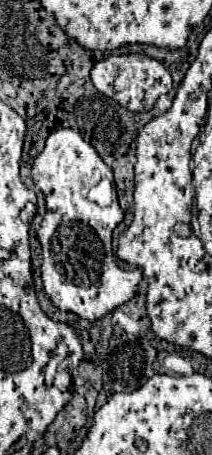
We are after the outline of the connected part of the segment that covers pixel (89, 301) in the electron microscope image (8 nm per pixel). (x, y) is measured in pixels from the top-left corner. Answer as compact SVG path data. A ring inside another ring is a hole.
M73 129L53 131L31 167L31 179L47 201L47 213L37 231L43 249L43 291L57 309L71 311L87 321L97 321L127 303L137 293L141 281L141 271L121 269L113 259L111 233L123 221L117 199L113 199L109 207L87 199L89 189L103 177L113 179L111 167L107 167L91 143Z

